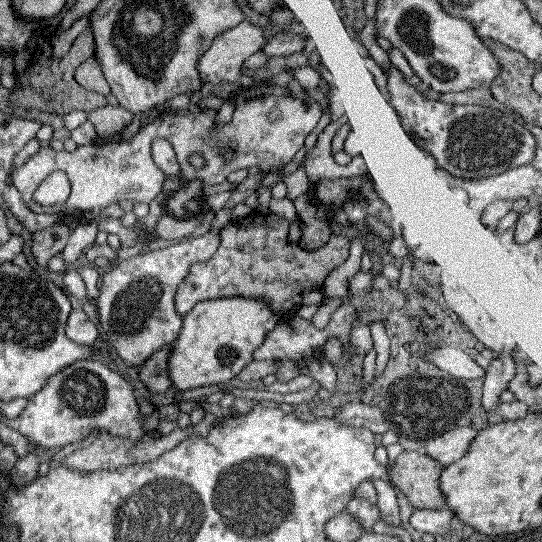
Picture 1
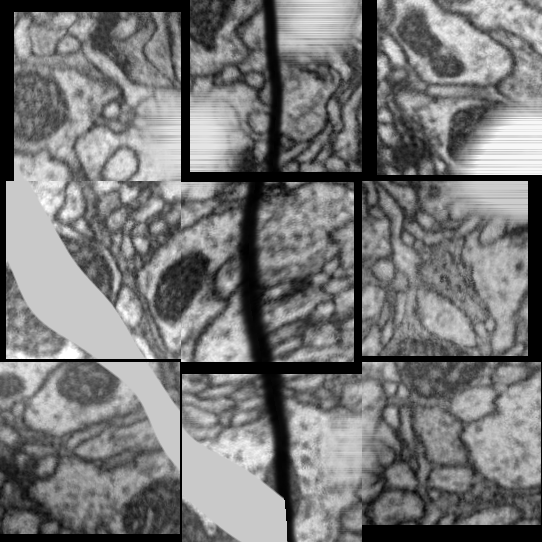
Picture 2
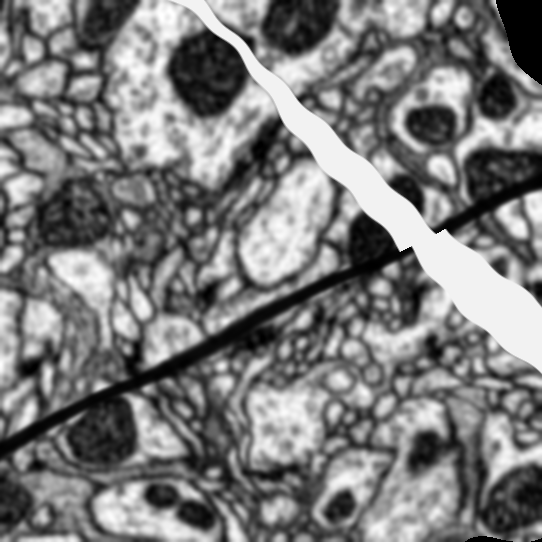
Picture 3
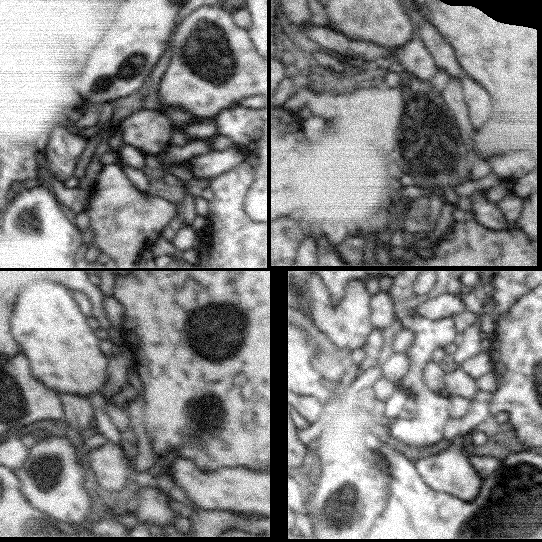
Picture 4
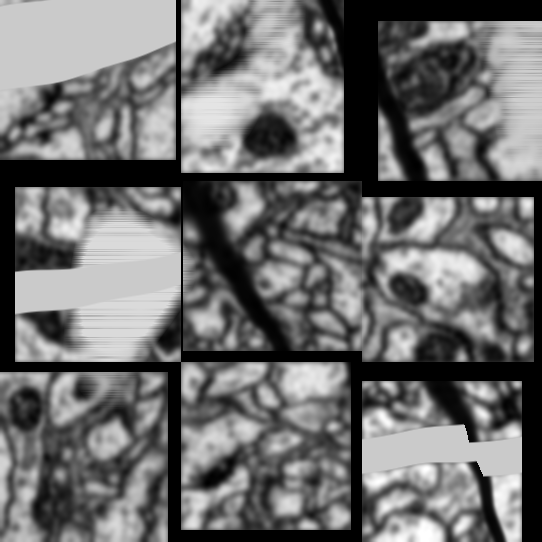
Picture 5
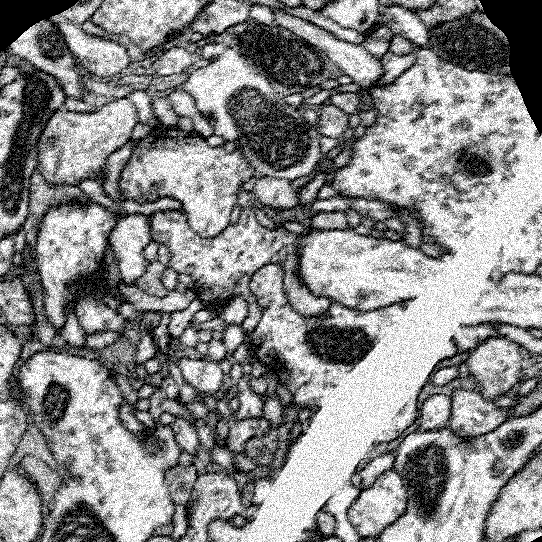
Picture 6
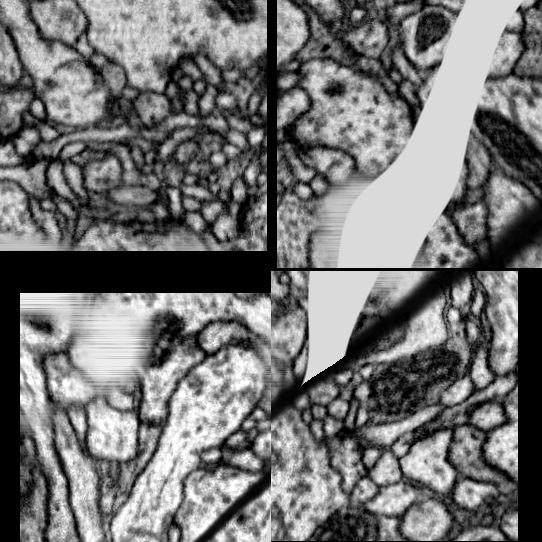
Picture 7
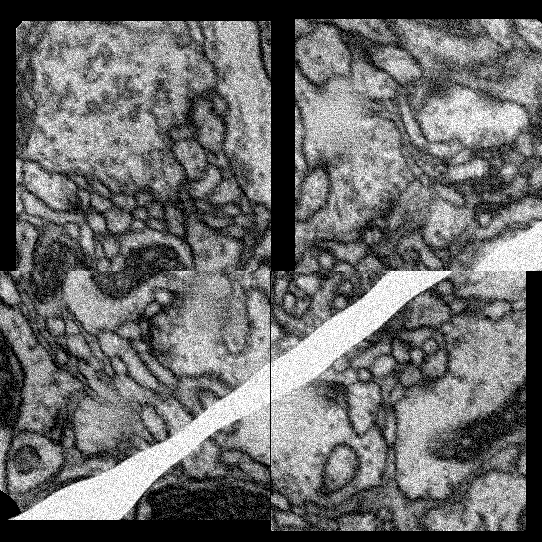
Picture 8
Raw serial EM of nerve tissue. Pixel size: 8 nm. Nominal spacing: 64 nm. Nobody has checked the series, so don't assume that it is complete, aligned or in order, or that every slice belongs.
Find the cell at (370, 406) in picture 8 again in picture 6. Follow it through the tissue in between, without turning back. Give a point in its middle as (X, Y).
(94, 314)

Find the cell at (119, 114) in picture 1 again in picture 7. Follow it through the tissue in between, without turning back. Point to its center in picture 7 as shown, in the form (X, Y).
(152, 108)

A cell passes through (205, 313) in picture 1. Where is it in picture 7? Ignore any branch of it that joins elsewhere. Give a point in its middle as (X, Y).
(213, 399)

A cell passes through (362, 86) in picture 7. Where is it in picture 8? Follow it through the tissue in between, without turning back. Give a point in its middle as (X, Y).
(283, 457)

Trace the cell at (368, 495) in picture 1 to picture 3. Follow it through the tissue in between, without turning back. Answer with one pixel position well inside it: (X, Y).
(83, 118)

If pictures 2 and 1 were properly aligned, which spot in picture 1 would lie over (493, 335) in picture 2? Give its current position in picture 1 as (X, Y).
(487, 363)

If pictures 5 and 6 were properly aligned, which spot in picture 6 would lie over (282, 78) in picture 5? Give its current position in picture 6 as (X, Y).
(396, 168)

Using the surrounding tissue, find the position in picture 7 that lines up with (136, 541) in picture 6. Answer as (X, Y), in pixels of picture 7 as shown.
(81, 6)

